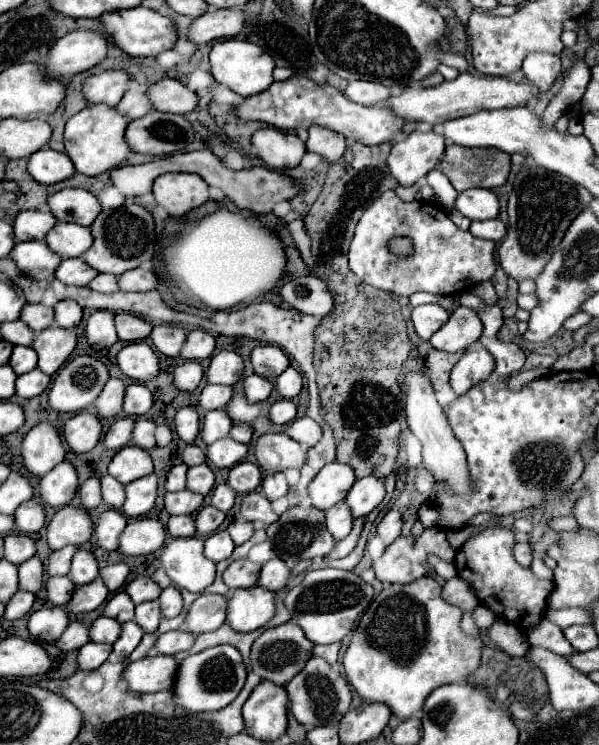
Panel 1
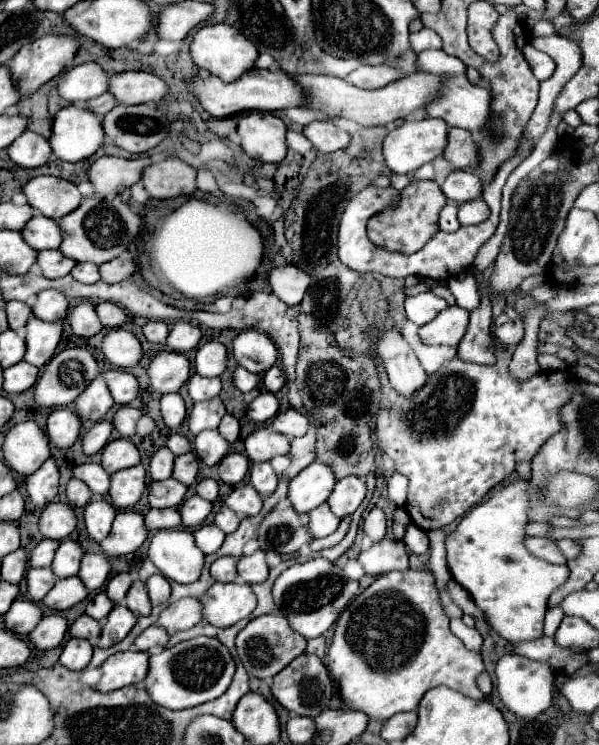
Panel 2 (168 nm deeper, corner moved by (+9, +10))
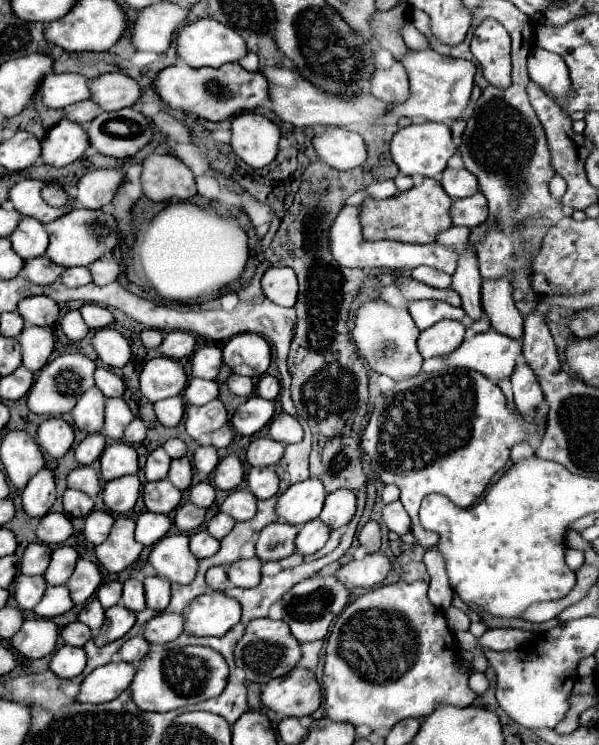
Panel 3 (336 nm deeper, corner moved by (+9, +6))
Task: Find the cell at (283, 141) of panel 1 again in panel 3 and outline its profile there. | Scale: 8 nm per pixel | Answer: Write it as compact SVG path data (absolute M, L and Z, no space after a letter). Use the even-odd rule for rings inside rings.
M245 111L233 119L233 151L249 167L267 167L279 153L279 127L263 115Z

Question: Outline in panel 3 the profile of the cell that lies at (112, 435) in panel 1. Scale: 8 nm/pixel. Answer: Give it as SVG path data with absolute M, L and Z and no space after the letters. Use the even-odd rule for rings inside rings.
M93 433L87 435L77 447L75 447L75 459L81 465L91 465L95 459L101 457L105 449L105 435L103 433Z

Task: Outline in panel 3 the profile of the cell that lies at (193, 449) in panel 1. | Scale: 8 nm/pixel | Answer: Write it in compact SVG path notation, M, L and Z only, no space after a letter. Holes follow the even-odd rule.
M169 439L169 441L163 445L163 449L167 451L167 455L169 455L171 459L183 457L183 455L187 453L187 449L185 449L185 443L183 443L181 439Z

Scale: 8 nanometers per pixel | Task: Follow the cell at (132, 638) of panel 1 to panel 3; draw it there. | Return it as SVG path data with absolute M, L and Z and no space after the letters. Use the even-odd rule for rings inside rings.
M115 605L105 611L105 623L93 641L95 641L95 645L103 647L107 643L121 639L133 625L135 625L135 613L131 613L123 605Z

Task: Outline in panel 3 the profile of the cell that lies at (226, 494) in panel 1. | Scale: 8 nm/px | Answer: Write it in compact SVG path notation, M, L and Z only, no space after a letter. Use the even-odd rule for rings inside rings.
M199 483L193 485L189 491L189 501L199 505L199 507L211 507L215 501L215 489L209 483Z

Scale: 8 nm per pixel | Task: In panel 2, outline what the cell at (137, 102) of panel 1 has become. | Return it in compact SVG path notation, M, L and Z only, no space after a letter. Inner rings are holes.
M103 93L103 95L99 95L99 97L95 97L95 99L91 99L91 101L85 103L85 107L89 111L93 111L95 115L99 115L99 117L103 117L105 113L109 113L115 105L117 105L117 101L109 93Z

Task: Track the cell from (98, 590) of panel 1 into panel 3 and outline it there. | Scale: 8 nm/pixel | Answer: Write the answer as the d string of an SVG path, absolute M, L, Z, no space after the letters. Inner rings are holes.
M57 585L57 587L47 587L47 593L39 601L39 605L33 609L33 613L45 619L51 619L51 617L67 613L69 609L73 609L69 587Z

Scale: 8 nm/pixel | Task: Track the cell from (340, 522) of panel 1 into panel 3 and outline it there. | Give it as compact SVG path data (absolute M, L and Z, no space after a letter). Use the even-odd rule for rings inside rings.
M313 519L309 523L305 523L299 533L297 533L297 539L295 539L295 545L297 545L297 551L301 555L309 555L309 553L315 553L319 551L327 539L329 539L329 533L331 529L327 525L323 525L321 519Z

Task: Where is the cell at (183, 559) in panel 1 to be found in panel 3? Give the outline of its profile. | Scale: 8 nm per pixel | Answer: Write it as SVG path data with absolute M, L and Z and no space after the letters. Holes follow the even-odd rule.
M167 535L153 545L149 563L155 567L157 575L179 585L187 585L195 579L199 559L189 551L189 537Z

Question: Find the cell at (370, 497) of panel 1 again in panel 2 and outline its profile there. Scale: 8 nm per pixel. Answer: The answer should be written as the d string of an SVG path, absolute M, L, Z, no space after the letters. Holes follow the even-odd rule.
M343 477L341 481L337 481L333 493L327 499L327 505L331 507L331 511L343 519L347 515L353 515L355 509L361 505L361 501L365 499L365 481L359 477Z

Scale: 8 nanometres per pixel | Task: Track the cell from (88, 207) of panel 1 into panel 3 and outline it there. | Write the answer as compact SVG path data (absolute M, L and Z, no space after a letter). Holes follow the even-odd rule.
M25 179L19 181L11 191L9 191L9 199L13 201L15 209L23 215L23 217L35 217L41 223L51 223L59 217L63 217L65 213L69 213L71 207L61 207L55 209L51 205L47 205L41 199L41 187L45 185L45 181L35 181L35 179Z

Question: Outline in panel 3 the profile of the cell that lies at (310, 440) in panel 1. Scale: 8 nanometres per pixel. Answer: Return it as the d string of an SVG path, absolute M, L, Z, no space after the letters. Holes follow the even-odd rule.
M279 413L269 425L269 435L281 443L299 443L303 439L303 429L293 415Z

